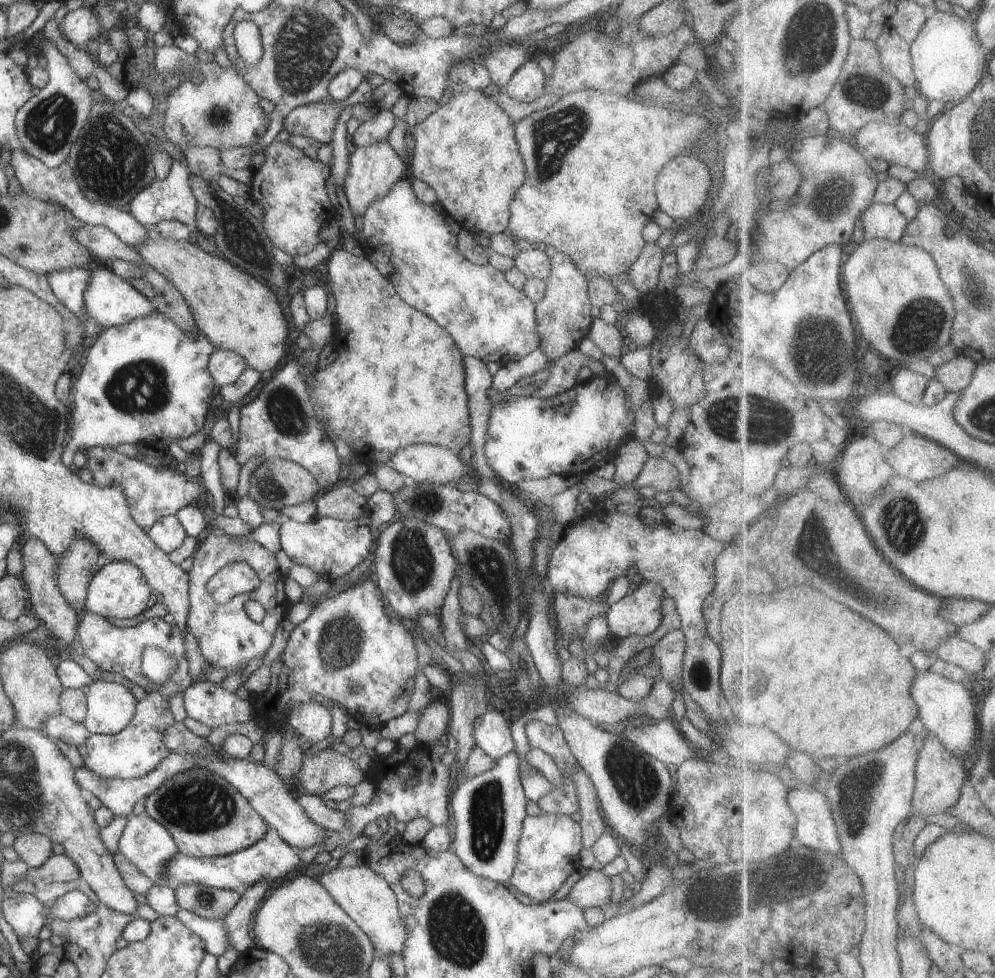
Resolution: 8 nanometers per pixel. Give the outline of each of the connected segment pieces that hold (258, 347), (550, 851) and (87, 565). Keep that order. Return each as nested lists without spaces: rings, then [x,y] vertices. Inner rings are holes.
[[[154,226],[146,228],[146,240],[133,247],[147,265],[165,276],[180,291],[188,303],[196,328],[217,349],[238,353],[246,361],[249,369],[260,373],[265,370],[274,370],[282,362],[286,354],[286,346],[288,346],[288,324],[276,300],[275,291],[266,283],[248,276],[247,272],[224,258],[212,256],[189,241],[168,239],[162,236],[162,233],[159,233]]]
[[[540,813],[527,816],[518,845],[518,862],[508,880],[510,888],[533,898],[536,903],[549,901],[572,872],[580,870],[583,836],[578,819],[570,815]]]
[[[76,538],[58,560],[57,588],[76,612],[86,612],[85,602],[90,579],[98,570],[99,548],[91,541]]]

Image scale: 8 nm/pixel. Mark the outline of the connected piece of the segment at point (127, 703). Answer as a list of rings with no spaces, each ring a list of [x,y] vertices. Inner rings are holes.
[[[93,681],[86,695],[86,718],[83,725],[90,734],[115,735],[130,724],[137,700],[120,683]]]

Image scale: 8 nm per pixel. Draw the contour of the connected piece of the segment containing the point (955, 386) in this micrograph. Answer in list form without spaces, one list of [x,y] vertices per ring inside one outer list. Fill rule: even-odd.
[[[962,355],[955,361],[936,368],[935,378],[940,379],[950,392],[961,392],[972,384],[978,367],[979,364],[973,358]]]

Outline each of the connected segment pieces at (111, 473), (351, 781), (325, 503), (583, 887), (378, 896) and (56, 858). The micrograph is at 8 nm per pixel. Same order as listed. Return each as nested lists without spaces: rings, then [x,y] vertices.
[[[110,445],[87,448],[84,454],[87,458],[85,468],[92,473],[92,482],[99,487],[119,484],[127,496],[133,519],[146,531],[160,518],[175,515],[181,508],[192,504],[192,500],[205,491],[200,482],[194,482],[184,473],[154,468],[142,460],[119,453]]]
[[[329,747],[318,751],[316,756],[305,755],[295,784],[300,784],[304,792],[320,797],[334,786],[356,786],[366,778],[357,762]]]
[[[345,481],[323,490],[314,499],[318,517],[332,517],[341,521],[355,521],[366,517],[367,498]]]
[[[597,866],[590,868],[588,874],[579,880],[566,897],[583,910],[598,909],[612,900],[610,877],[607,877]]]
[[[368,864],[357,867],[337,867],[320,876],[318,882],[332,895],[332,898],[348,913],[352,920],[368,935],[375,952],[384,960],[403,954],[408,938],[406,923],[401,918],[400,904],[385,876],[376,873]]]
[[[52,855],[42,866],[29,868],[25,878],[29,881],[46,881],[49,883],[67,883],[80,878],[77,864],[68,856]]]

